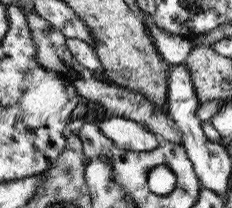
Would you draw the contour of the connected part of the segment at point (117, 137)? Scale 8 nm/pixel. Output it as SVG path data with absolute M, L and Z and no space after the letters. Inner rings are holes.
M106 112L98 125L119 149L151 151L159 147L160 138L150 132L138 117L115 116Z

